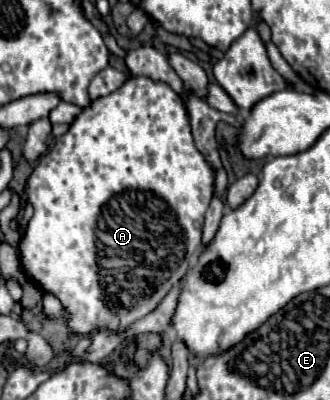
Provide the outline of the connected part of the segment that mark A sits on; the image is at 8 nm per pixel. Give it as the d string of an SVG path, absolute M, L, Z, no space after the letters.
M132 76L128 78L116 92L96 98L88 108L84 108L78 118L70 124L70 130L60 136L48 154L44 154L38 160L38 166L32 170L28 178L28 200L34 208L34 214L28 222L28 230L24 240L20 242L20 262L28 278L36 280L46 292L60 298L64 308L70 314L70 328L76 334L92 334L102 328L114 328L122 330L130 326L132 322L140 320L148 312L152 312L158 302L174 288L178 286L180 278L186 274L190 260L196 256L198 248L202 246L202 226L204 226L204 212L214 196L214 168L206 162L206 156L196 148L192 130L190 130L190 118L184 106L184 100L180 94L176 94L168 84L154 82L146 76Z

